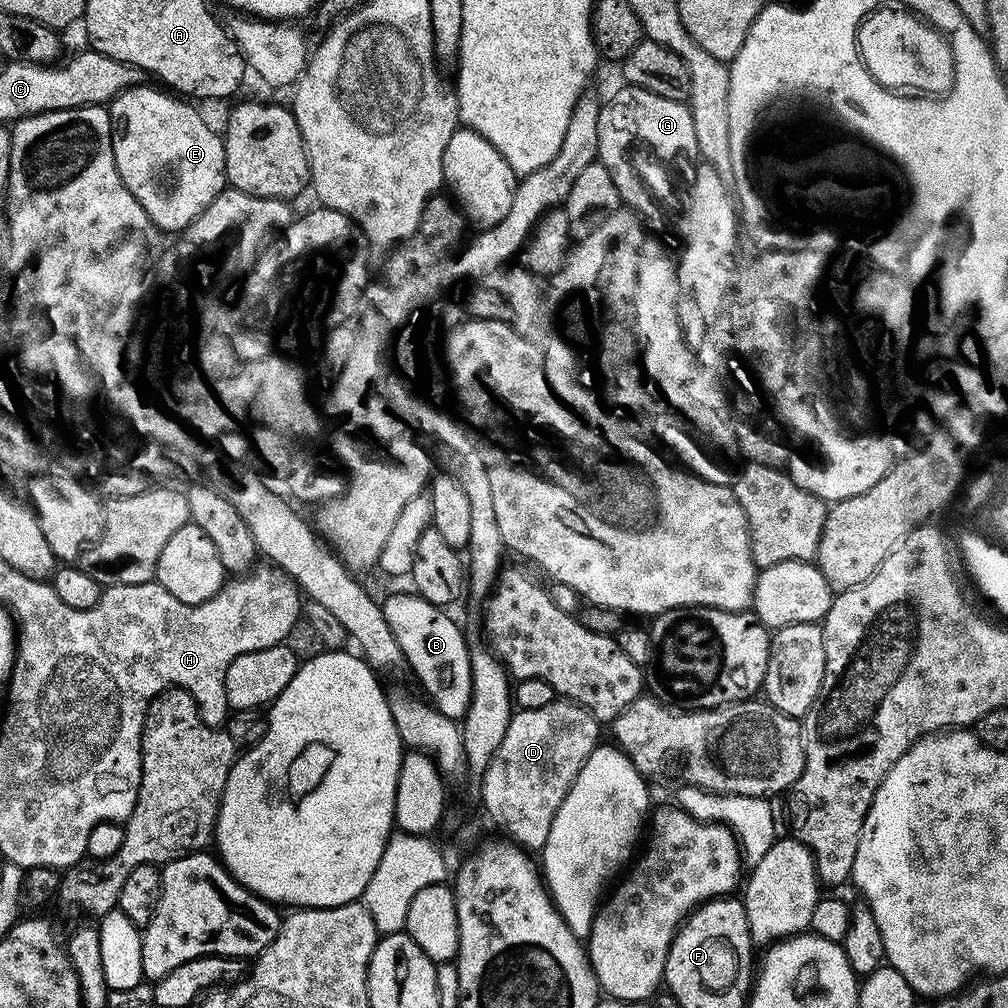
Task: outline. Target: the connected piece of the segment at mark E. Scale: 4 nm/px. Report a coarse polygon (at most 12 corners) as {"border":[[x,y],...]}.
{"border":[[183,99],[110,104],[122,182],[165,234],[226,187],[224,142]]}

